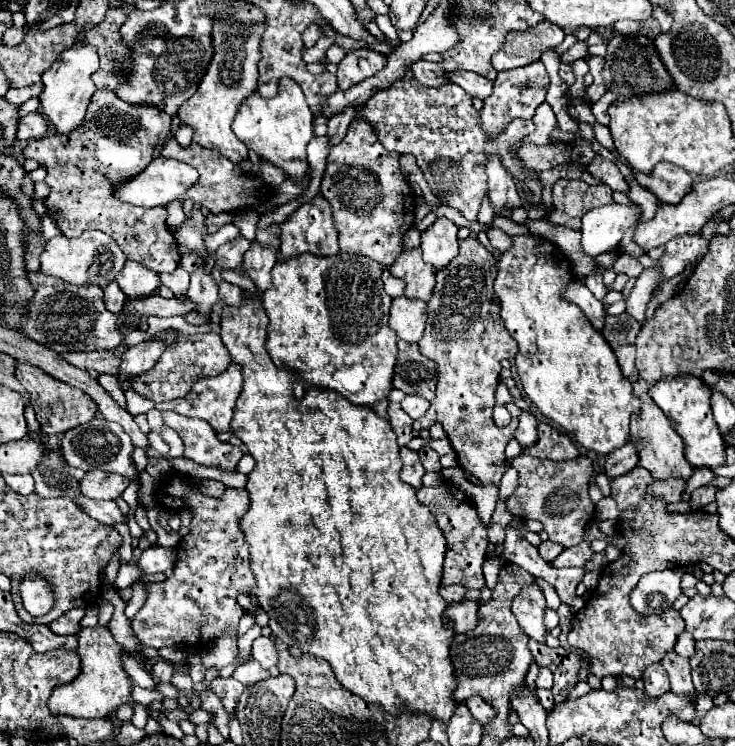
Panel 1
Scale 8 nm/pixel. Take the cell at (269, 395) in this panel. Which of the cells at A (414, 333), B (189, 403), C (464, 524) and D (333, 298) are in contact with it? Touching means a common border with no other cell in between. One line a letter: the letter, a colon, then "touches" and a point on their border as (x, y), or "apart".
A: apart
B: touches (240, 391)
C: touches (441, 531)
D: touches (296, 375)

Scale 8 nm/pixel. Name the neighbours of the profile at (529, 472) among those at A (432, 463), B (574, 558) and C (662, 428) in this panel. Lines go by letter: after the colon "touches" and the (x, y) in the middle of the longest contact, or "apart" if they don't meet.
A: apart
B: touches (574, 545)
C: apart

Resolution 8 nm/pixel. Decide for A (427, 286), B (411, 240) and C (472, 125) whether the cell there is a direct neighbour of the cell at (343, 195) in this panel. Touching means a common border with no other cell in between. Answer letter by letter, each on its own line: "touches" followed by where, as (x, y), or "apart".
A: touches (396, 259)
B: touches (403, 236)
C: touches (376, 136)

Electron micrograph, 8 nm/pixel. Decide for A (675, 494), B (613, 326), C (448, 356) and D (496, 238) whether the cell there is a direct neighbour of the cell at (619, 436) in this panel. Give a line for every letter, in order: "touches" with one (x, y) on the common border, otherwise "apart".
A: apart
B: touches (615, 357)
C: touches (500, 309)
D: touches (509, 247)

